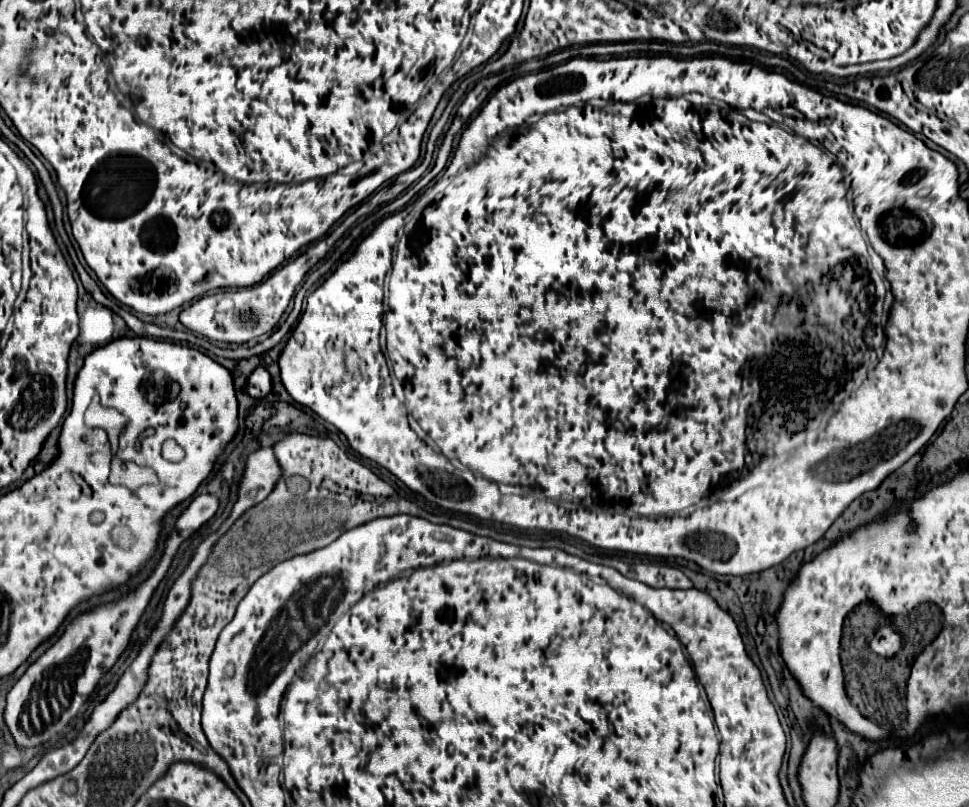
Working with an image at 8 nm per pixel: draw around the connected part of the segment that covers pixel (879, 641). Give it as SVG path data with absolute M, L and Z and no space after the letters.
M884 625L884 631L874 633L870 647L876 655L893 658L902 649L902 635L892 625Z

